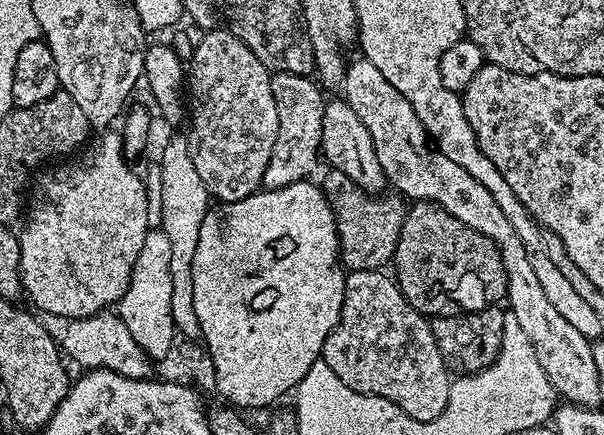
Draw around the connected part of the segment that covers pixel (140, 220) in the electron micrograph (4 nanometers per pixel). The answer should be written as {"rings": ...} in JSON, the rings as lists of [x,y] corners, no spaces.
{"rings":[[[116,130],[97,131],[71,162],[57,163],[35,177],[32,192],[30,188],[32,209],[29,212],[27,209],[24,229],[18,232],[23,291],[42,311],[61,316],[64,322],[119,305],[130,282],[134,262],[138,262],[138,250],[142,250],[142,242],[146,242],[146,234],[150,231],[146,222],[148,199],[144,176],[128,165],[131,163],[124,154],[123,137],[119,131],[112,131]]]}

